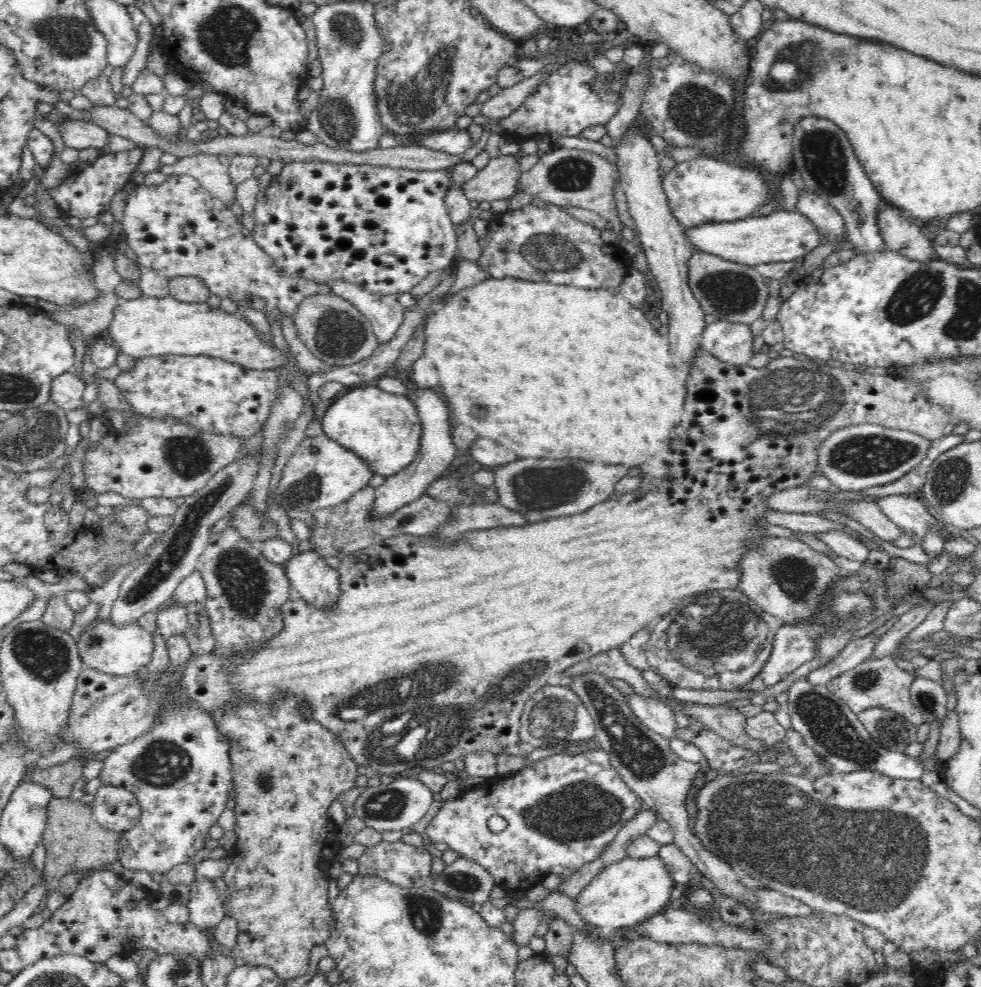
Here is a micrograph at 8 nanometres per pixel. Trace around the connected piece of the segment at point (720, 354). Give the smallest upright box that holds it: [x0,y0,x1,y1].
[701,320,754,365]

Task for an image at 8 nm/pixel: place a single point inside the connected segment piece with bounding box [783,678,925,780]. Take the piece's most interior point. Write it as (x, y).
(830, 727)

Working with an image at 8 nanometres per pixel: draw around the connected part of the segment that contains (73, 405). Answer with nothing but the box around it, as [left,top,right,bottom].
[51,371,85,412]

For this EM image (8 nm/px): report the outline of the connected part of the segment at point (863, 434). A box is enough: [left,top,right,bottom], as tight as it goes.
[818,424,931,492]

